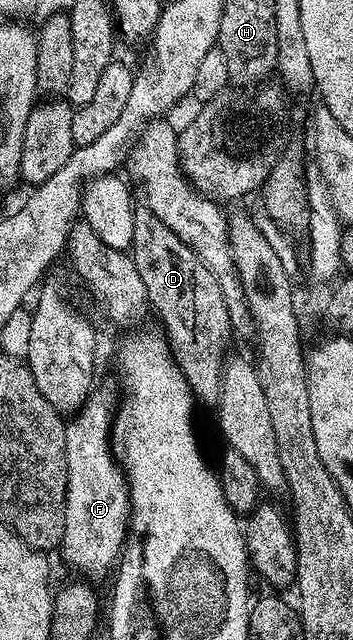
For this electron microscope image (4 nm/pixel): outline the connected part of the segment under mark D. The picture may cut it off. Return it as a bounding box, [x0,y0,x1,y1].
[132,204,232,408]

